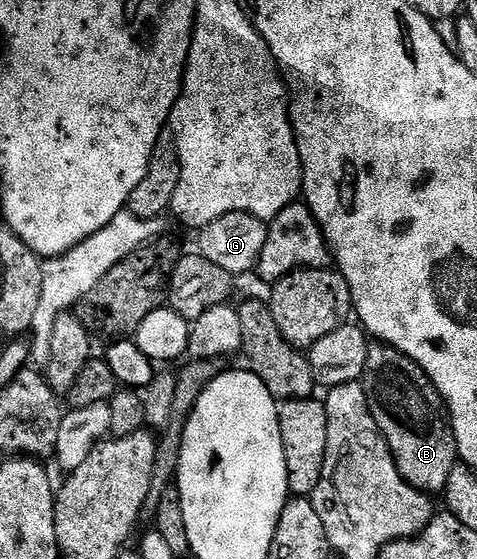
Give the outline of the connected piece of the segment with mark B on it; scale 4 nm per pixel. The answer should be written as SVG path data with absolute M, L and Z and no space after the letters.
M384 344L370 345L363 385L367 392L367 404L371 408L371 416L375 416L375 424L379 432L387 440L389 451L397 465L397 471L423 494L437 496L447 484L447 476L451 476L451 468L458 465L457 441L453 435L453 427L449 425L445 402L441 393L431 384L431 380L423 372L417 362L412 362L403 352L393 346Z

